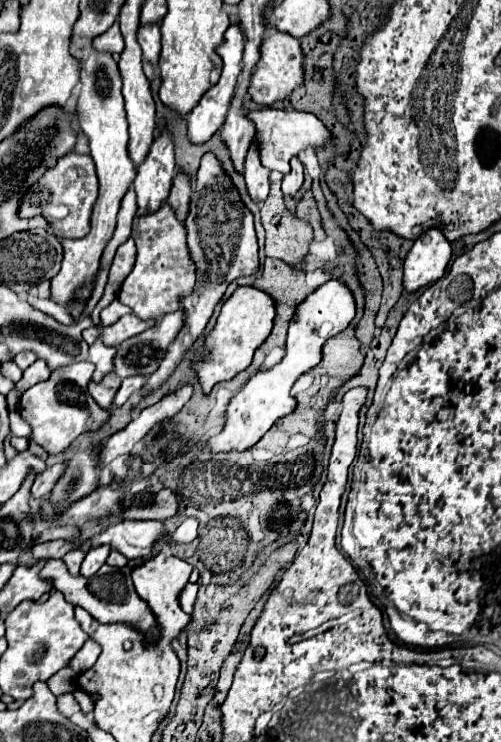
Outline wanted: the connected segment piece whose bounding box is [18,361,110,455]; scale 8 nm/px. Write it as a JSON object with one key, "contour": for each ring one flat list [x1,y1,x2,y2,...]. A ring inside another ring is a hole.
{"contour":[[88,361,82,363,72,363,66,367,58,367,52,371,48,381,32,385,24,395,20,397,18,403,18,413,30,423,32,427,32,437,38,445,42,445,48,453,64,453,70,443,86,433,86,431,98,431,102,423,110,417,106,409,102,409,92,395,88,395,88,381,92,379,94,367]]}

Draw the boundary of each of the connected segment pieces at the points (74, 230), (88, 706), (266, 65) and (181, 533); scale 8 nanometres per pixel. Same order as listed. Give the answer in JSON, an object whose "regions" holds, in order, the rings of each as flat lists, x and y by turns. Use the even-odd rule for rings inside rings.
{"regions":[[[76,151,62,155,54,167,46,169,46,173,36,183,32,183,30,193,32,195,24,195,20,201,18,207,20,219,42,215,50,223,50,231,56,237,70,237,70,239,84,237,88,233,90,213,98,195,98,179,92,157,80,155]],[[76,689,76,690,74,690,73,695,74,695,75,699,77,700,77,702,79,703,79,705,81,707,81,711,84,714,87,714,87,713,93,711,94,704,92,703,90,696,86,692,84,692,80,689]],[[280,31,268,33,260,45,260,59,250,77,250,99,258,105,272,105,274,101,282,101,284,97,288,97,302,83,302,59,304,55,298,39,292,39,292,35,282,35]],[[190,517,176,529,176,533,170,535,170,541,174,541,174,543,190,543,190,541,196,539,196,535,198,535,198,521]]]}

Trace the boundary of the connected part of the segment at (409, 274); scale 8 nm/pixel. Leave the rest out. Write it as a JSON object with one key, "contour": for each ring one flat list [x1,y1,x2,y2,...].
{"contour":[[440,229,424,231,404,259,404,291,416,293,420,287,438,281,446,273,450,257,452,247,444,239,444,233]]}

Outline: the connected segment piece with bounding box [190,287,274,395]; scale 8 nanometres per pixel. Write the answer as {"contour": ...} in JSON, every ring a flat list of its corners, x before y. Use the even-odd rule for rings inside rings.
{"contour":[[238,287,230,299,222,305,214,329,204,337,202,349,196,349,192,355,190,369,196,373,202,393,208,395,216,383,228,381,240,371,244,371,254,351,264,343,274,325,274,301,270,295,256,287]]}

